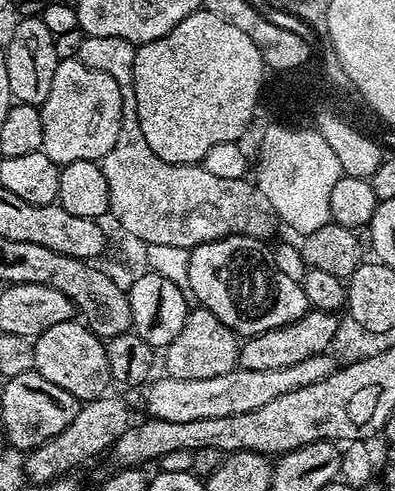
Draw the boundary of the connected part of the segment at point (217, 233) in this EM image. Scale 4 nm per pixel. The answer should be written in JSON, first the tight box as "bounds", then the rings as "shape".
{"bounds":[78,35,278,251],"shape":[[[94,35],[93,37],[85,36],[78,54],[78,59],[82,63],[86,63],[86,67],[94,67],[98,71],[106,71],[106,75],[110,75],[110,79],[114,79],[114,83],[118,83],[118,91],[122,91],[122,123],[118,131],[118,139],[114,139],[114,147],[110,147],[110,151],[106,151],[104,160],[99,162],[100,169],[106,175],[106,187],[110,187],[110,203],[108,207],[111,216],[116,216],[117,223],[132,236],[130,238],[143,243],[145,246],[153,245],[154,243],[166,243],[169,247],[182,247],[191,251],[197,245],[207,241],[217,241],[223,237],[233,237],[234,235],[253,237],[256,241],[263,242],[265,240],[264,237],[270,236],[275,231],[276,225],[278,226],[278,218],[274,207],[270,205],[270,200],[266,199],[266,196],[263,195],[255,183],[244,177],[239,177],[238,179],[218,179],[218,175],[210,175],[210,171],[206,171],[203,164],[175,165],[174,163],[166,163],[162,159],[158,159],[158,155],[154,155],[154,151],[150,151],[150,143],[146,143],[146,135],[142,135],[142,127],[138,123],[138,115],[136,114],[136,96],[134,95],[134,55],[136,50],[137,46],[126,39],[118,39],[114,35]]]}

